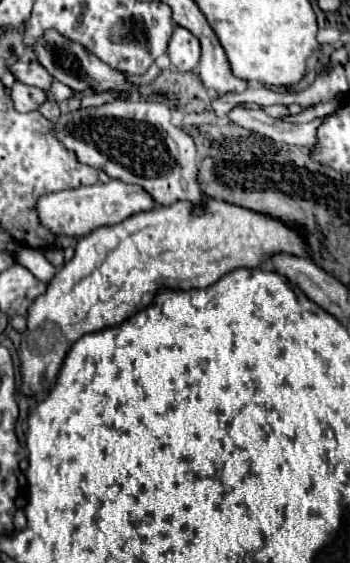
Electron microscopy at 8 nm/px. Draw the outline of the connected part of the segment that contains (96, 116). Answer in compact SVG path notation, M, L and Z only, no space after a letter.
M120 99L100 107L78 109L74 113L62 113L54 125L54 133L76 153L80 163L102 169L112 179L142 185L158 205L190 199L196 205L196 213L200 213L204 195L196 183L196 147L192 137L172 123L168 105Z

